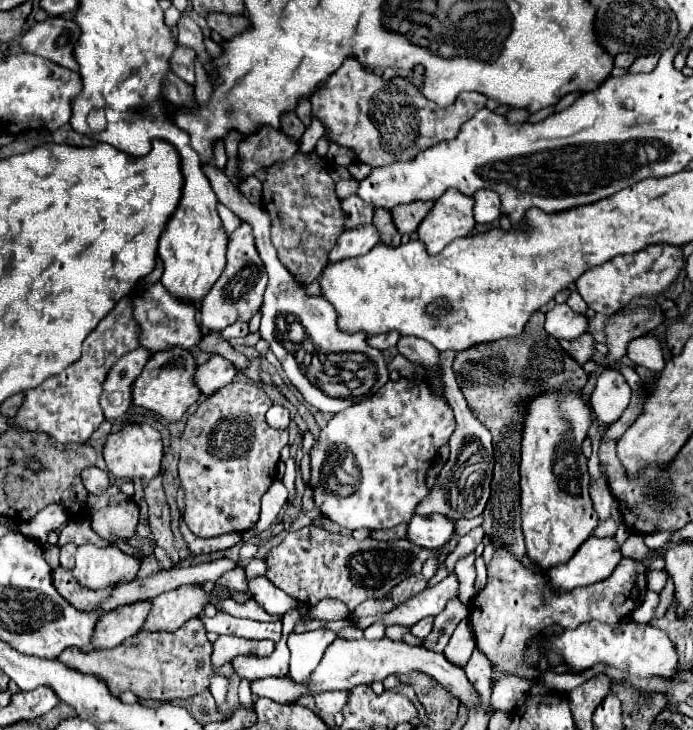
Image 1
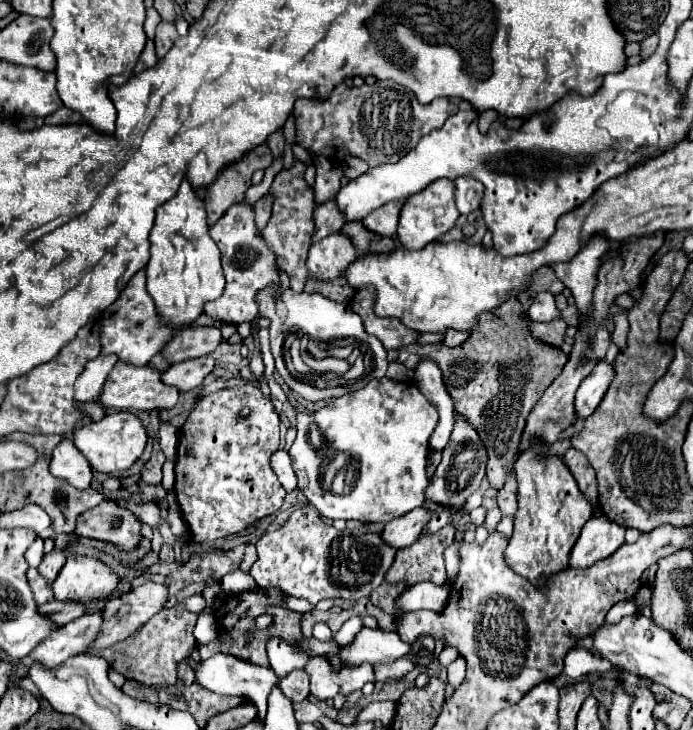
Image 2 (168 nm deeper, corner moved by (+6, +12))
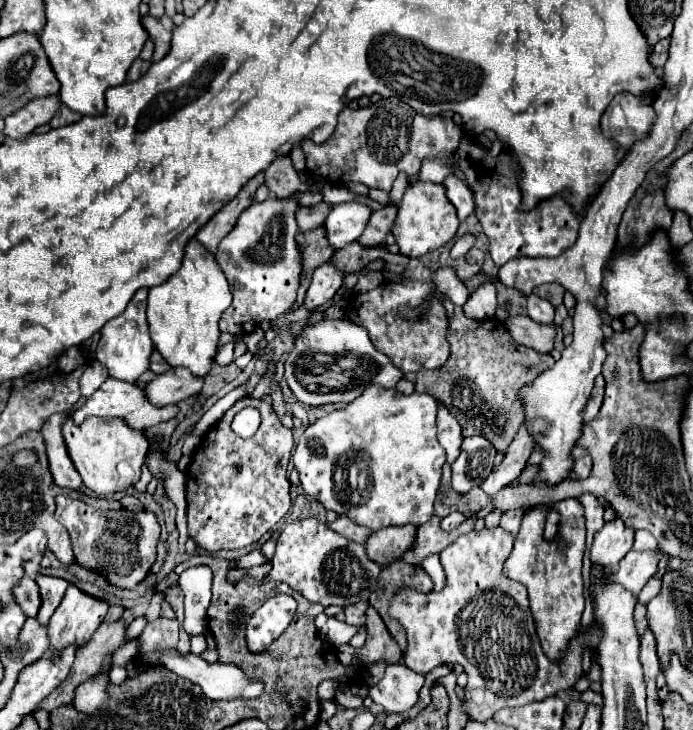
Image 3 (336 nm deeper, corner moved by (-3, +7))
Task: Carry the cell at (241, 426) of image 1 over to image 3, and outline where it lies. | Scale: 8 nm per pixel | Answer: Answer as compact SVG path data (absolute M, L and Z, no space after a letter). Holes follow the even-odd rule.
M254 397L236 401L204 435L186 471L188 535L194 543L210 553L220 549L242 549L268 533L288 513L292 503L290 483L286 479L286 465L292 449L292 431L280 423L270 403ZM244 407L256 407L262 415L262 425L250 439L242 439L230 429L234 415Z

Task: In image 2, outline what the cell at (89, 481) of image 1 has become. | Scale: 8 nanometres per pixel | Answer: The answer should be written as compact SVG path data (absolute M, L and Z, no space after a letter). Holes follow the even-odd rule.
M65 438L55 450L51 458L51 474L67 480L75 488L89 488L93 480L93 470L87 464L87 458L75 448L71 438Z

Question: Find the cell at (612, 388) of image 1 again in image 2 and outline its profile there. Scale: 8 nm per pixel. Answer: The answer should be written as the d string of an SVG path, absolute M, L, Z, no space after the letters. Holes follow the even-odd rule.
M599 362L593 372L581 382L575 394L575 410L579 416L587 418L601 404L607 388L611 386L611 364Z

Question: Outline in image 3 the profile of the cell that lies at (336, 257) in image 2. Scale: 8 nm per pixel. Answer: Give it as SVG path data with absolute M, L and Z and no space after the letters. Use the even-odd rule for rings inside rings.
M332 263L318 267L312 273L312 283L306 291L304 307L308 311L312 311L312 309L318 309L318 307L330 303L334 299L336 291L342 287L342 281L344 281L344 273L340 273Z

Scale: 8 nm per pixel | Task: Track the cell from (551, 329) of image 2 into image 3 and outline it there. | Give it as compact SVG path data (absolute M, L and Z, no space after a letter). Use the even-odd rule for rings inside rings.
M528 315L524 317L508 317L504 321L504 327L508 329L510 337L526 347L532 347L540 353L548 353L552 351L552 341L556 335L556 327L554 325L540 325L536 321L532 321Z

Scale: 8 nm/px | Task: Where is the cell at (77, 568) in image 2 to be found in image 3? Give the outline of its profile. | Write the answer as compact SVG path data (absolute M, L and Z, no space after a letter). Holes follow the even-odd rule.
M70 585L48 623L48 653L58 657L60 649L66 649L68 645L76 645L78 649L86 645L106 617L108 607L108 603L94 599Z

